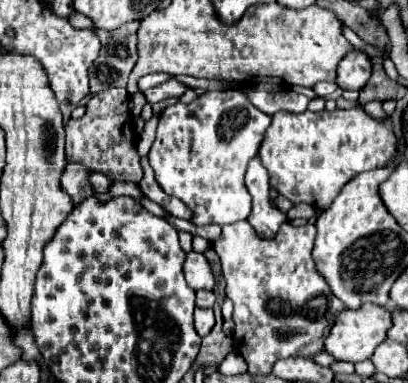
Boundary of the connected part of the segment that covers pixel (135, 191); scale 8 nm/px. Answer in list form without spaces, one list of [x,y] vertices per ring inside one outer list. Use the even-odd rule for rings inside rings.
[[[114,182],[107,193],[95,193],[95,197],[101,202],[121,195],[131,196],[135,199],[145,197],[140,187],[130,182]]]

